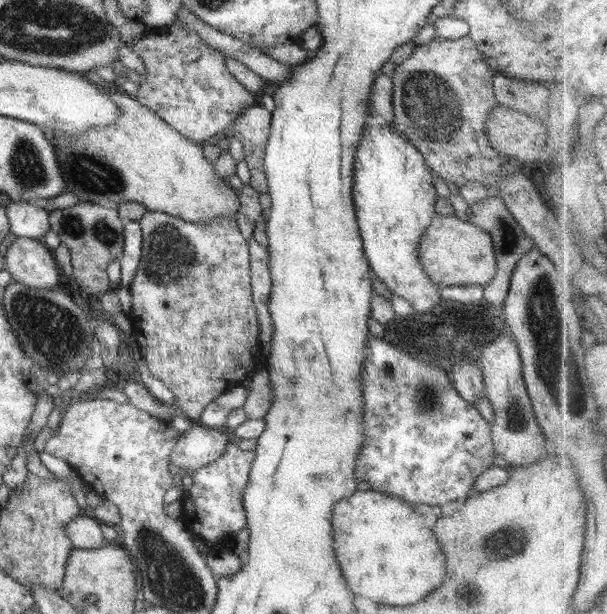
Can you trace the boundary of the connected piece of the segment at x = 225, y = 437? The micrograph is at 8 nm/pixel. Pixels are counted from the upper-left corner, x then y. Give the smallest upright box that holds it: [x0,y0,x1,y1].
[169,421,232,472]

